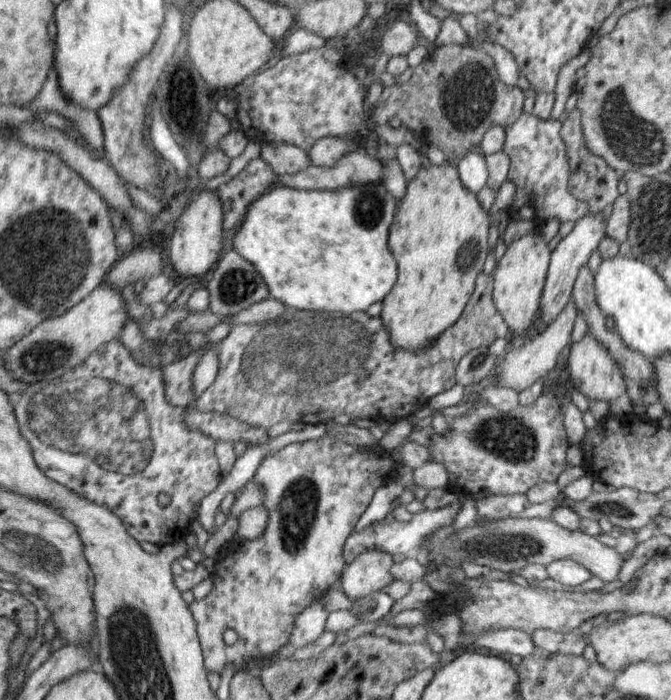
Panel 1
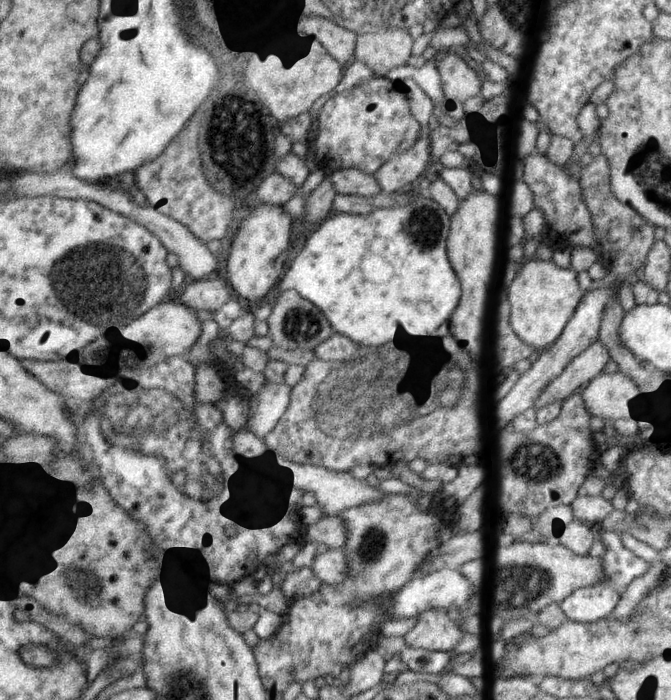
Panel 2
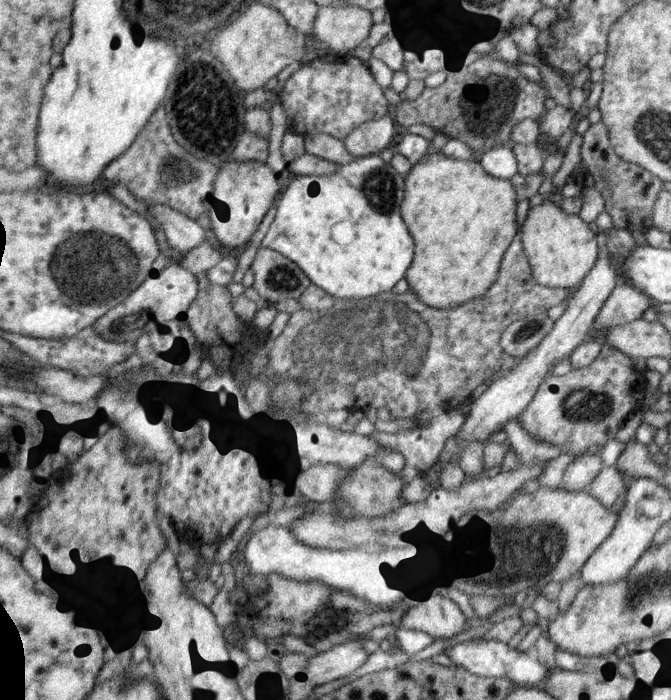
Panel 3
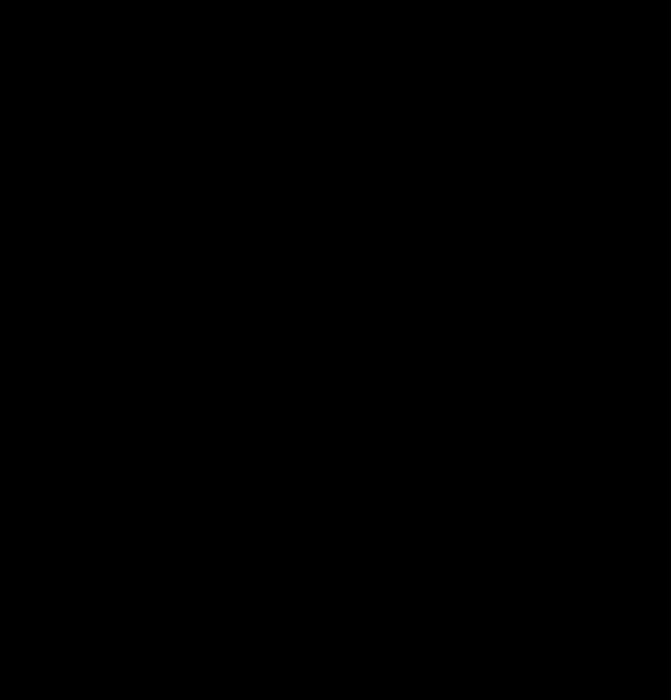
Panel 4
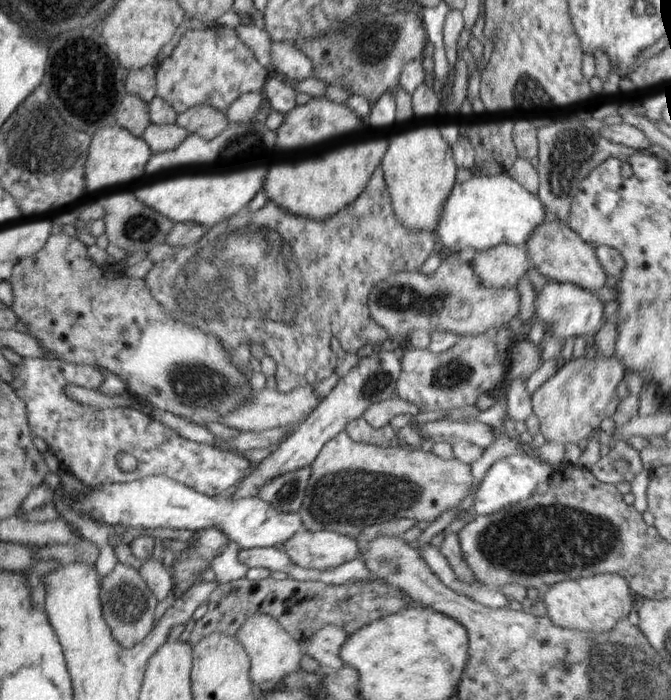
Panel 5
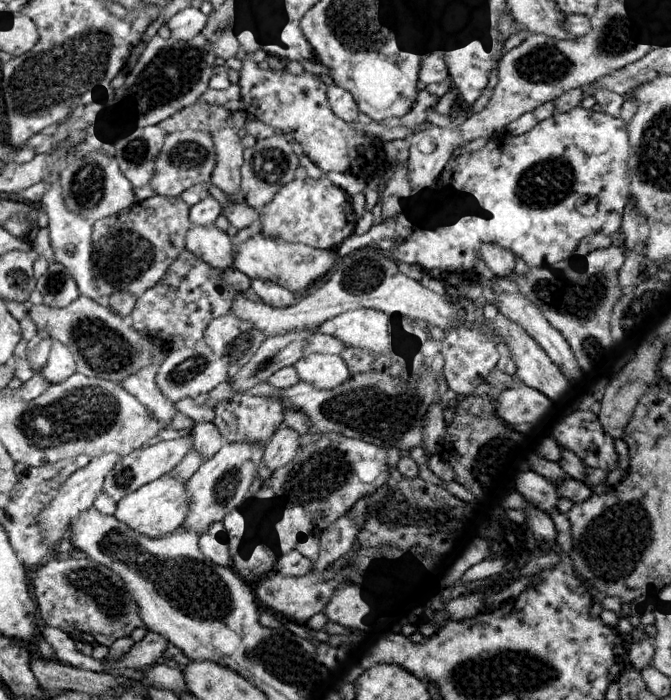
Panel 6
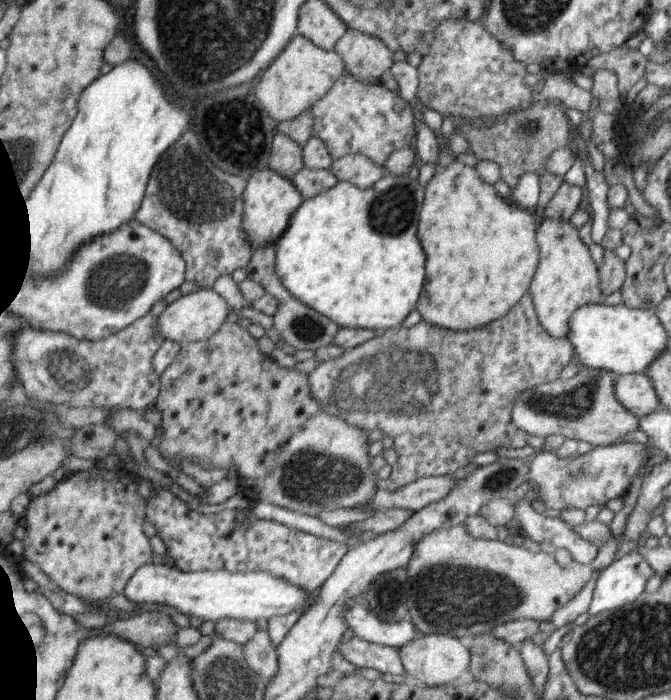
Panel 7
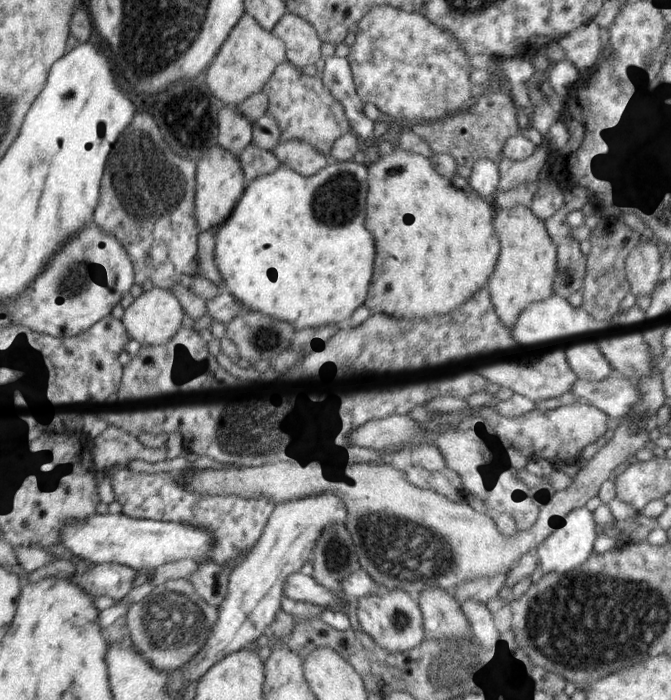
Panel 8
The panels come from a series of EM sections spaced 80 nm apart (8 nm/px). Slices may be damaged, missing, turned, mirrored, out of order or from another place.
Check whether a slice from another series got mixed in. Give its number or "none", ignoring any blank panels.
6

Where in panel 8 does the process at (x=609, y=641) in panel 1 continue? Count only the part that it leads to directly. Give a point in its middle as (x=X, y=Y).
(x=650, y=691)

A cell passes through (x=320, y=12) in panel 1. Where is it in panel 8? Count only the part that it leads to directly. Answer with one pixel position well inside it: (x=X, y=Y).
(x=304, y=46)

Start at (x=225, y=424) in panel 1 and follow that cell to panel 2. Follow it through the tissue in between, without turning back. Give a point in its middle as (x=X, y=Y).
(x=337, y=491)

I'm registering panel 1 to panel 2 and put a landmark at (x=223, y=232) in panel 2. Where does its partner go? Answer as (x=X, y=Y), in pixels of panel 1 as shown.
(x=168, y=199)

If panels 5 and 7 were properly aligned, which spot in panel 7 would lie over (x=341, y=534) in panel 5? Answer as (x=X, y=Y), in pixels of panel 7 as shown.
(x=452, y=636)

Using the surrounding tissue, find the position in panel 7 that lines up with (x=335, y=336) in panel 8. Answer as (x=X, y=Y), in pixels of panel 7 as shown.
(x=386, y=336)

